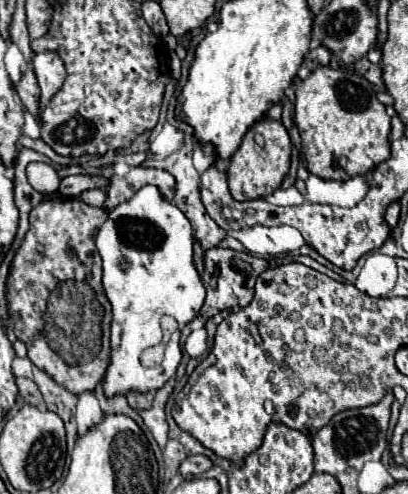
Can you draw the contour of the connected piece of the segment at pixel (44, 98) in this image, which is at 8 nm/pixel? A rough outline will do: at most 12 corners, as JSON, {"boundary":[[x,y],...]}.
{"boundary":[[56,51],[36,53],[32,67],[42,91],[40,109],[66,79]]}

